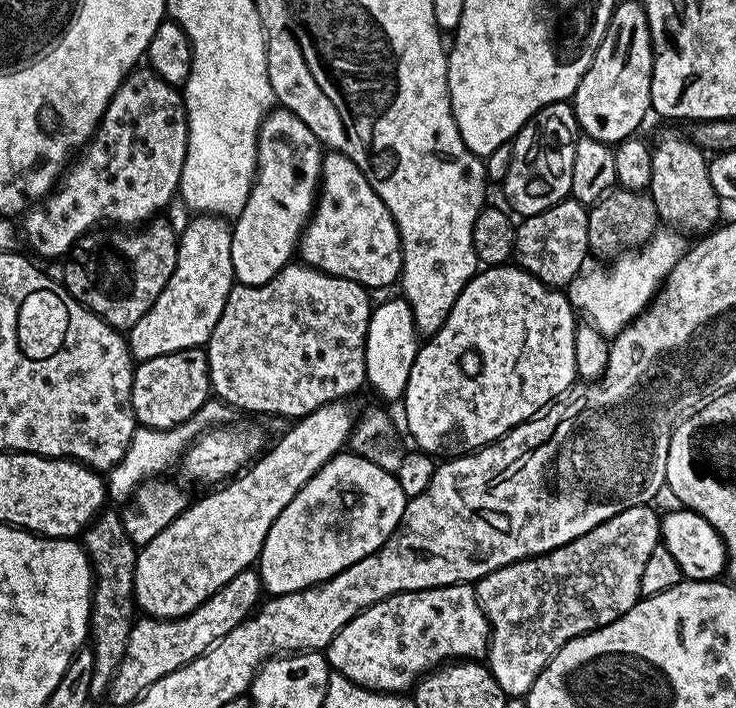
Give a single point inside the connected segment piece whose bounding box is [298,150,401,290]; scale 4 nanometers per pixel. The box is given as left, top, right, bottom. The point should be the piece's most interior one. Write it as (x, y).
(340, 239)

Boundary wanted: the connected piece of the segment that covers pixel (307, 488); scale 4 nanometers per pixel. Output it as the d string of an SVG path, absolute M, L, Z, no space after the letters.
M341 451L303 484L290 506L274 518L258 561L263 591L285 596L315 588L354 562L379 552L403 520L408 501L393 473L351 451Z

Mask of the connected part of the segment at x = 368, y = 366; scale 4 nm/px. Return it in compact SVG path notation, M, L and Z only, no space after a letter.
M397 298L397 300L388 300L385 304L377 303L372 310L372 317L368 319L368 333L364 343L364 374L367 383L372 384L372 388L384 400L403 401L404 391L410 378L410 366L414 366L414 358L418 351L418 329L416 320L412 316L412 308L407 300Z

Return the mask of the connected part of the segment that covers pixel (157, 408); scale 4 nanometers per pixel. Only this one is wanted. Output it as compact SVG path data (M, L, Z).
M203 347L199 348L187 348L181 352L175 352L174 354L166 354L165 356L159 356L158 358L150 358L149 360L139 361L135 365L132 373L132 413L136 415L137 425L146 428L176 428L179 424L184 424L186 421L192 419L192 415L200 409L202 405L210 399L210 385L208 383L208 374L206 371L206 352Z

